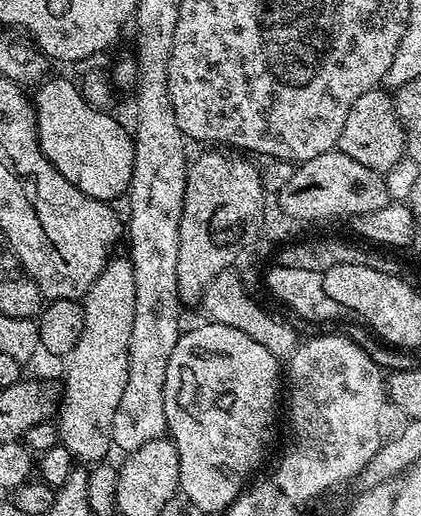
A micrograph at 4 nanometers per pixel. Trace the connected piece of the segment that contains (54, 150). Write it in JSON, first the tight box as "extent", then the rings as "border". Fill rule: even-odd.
{"extent":[36,78,134,203],"border":[[[54,78],[41,83],[37,87],[38,102],[36,98],[36,117],[38,120],[38,143],[46,153],[47,160],[63,174],[71,184],[80,188],[89,198],[101,202],[113,203],[113,198],[118,198],[130,189],[130,181],[134,175],[134,143],[131,135],[114,118],[109,118],[109,113],[95,109],[82,97],[82,91],[66,78]]]}

